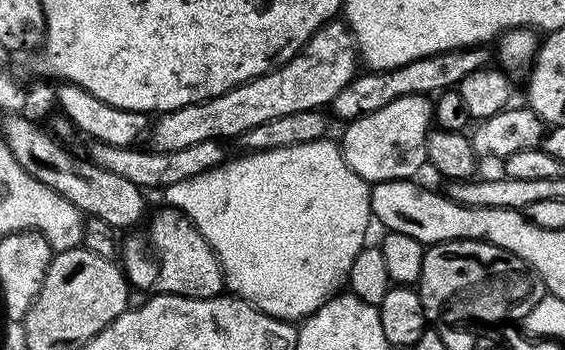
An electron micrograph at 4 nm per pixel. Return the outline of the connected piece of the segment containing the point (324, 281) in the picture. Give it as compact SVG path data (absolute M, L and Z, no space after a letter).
M324 137L311 144L295 144L291 148L249 152L241 156L245 158L230 157L221 165L211 168L207 172L199 172L199 176L191 176L191 180L179 180L179 184L171 184L171 188L163 191L163 198L169 201L166 203L172 209L186 214L193 221L193 227L204 236L209 247L217 254L217 259L221 261L221 271L225 274L226 287L236 297L250 302L256 310L262 310L276 318L304 320L314 314L322 304L328 302L340 291L337 290L340 286L342 289L348 283L351 263L355 261L355 256L359 256L362 246L367 242L365 233L369 230L369 222L371 223L369 213L370 183L363 181L360 176L353 173L353 169L349 167L347 160L341 154L340 145L336 141L329 141L328 137Z

